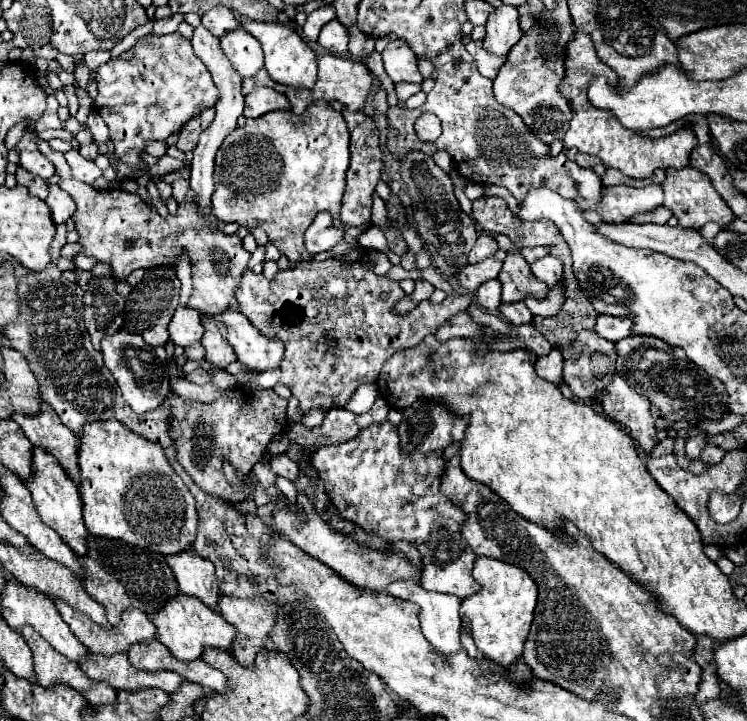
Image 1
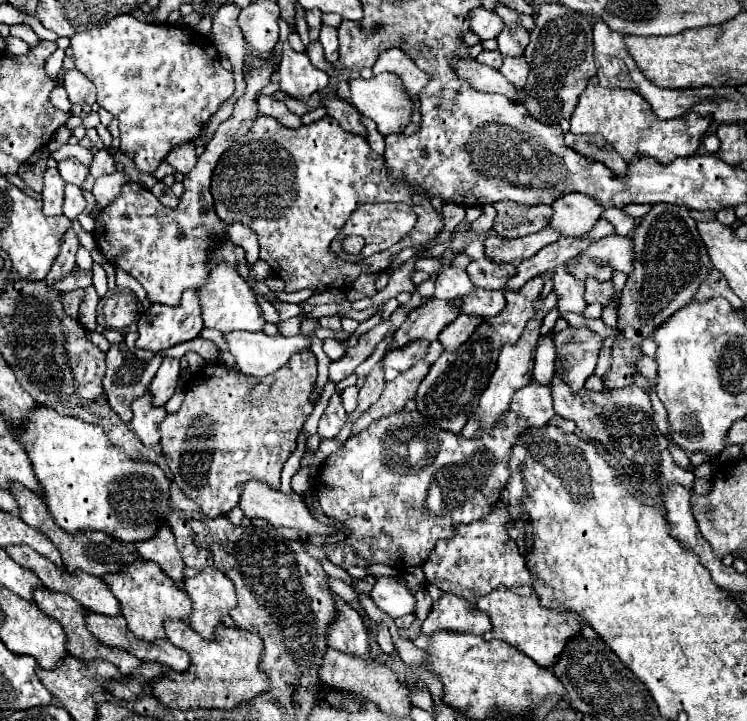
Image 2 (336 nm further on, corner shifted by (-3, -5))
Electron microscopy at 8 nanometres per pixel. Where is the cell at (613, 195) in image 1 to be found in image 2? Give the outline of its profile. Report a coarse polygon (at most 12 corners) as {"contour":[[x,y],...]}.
{"contour":[[588,195],[552,203],[550,227],[564,237],[586,235],[604,213]]}

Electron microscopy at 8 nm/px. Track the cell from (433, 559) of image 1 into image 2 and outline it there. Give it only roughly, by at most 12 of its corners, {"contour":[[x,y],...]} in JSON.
{"contour":[[442,593],[422,631],[492,629],[490,617],[468,599]]}

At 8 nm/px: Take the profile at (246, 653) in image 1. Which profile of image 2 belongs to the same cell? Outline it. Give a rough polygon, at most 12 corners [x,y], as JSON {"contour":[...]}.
{"contour":[[210,567],[186,577],[190,627],[214,639],[238,605],[234,583]]}

